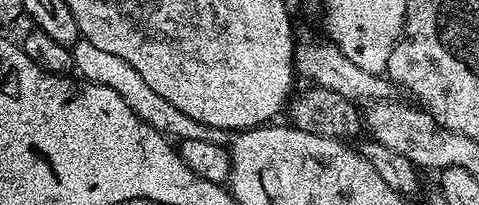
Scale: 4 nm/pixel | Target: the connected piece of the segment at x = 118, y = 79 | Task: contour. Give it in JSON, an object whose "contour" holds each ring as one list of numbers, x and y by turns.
{"contour":[[83,39,71,46,71,50,75,72,84,81,93,81,99,85,110,87,110,91,118,91,118,95,122,95,122,99,126,99,130,111,134,111,138,115,138,119,142,119,150,127,163,133,165,137,180,141,206,139,221,143,229,140,229,130,206,127,206,123,198,123,194,119,190,119,190,115,182,115,182,111,178,111,178,107,174,107,174,103,166,103,166,99,162,99,162,95,157,95,150,87,146,87,146,79,142,79,142,75,138,75,138,71,134,71,134,67,130,67,130,63,126,63,126,59,118,59,118,55,110,55,110,51,102,51,99,47,94,47,94,43]]}

